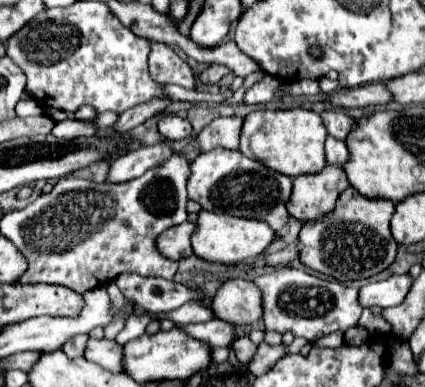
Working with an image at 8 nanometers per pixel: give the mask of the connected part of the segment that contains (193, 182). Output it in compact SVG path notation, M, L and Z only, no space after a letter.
M212 149L208 153L198 155L192 161L192 175L188 179L188 197L202 205L202 209L212 213L228 213L234 217L246 219L260 219L270 225L270 229L280 231L290 213L286 209L290 193L292 193L292 179L260 165L260 161L252 161L244 157L240 151L228 149Z

